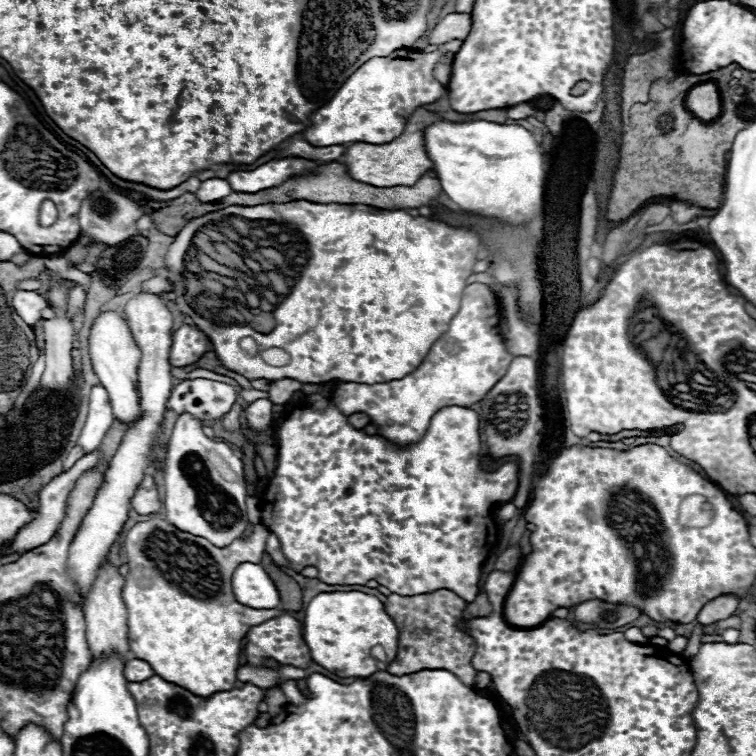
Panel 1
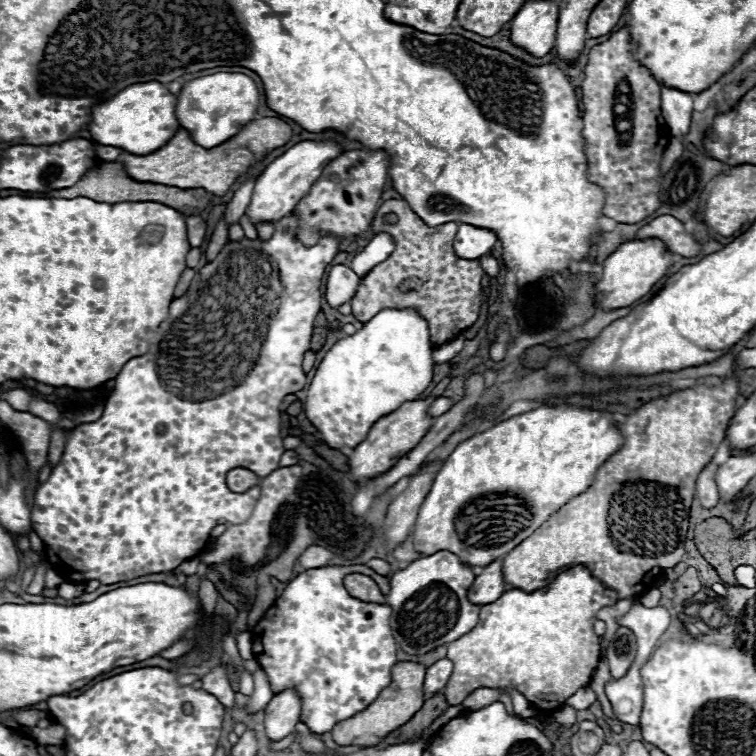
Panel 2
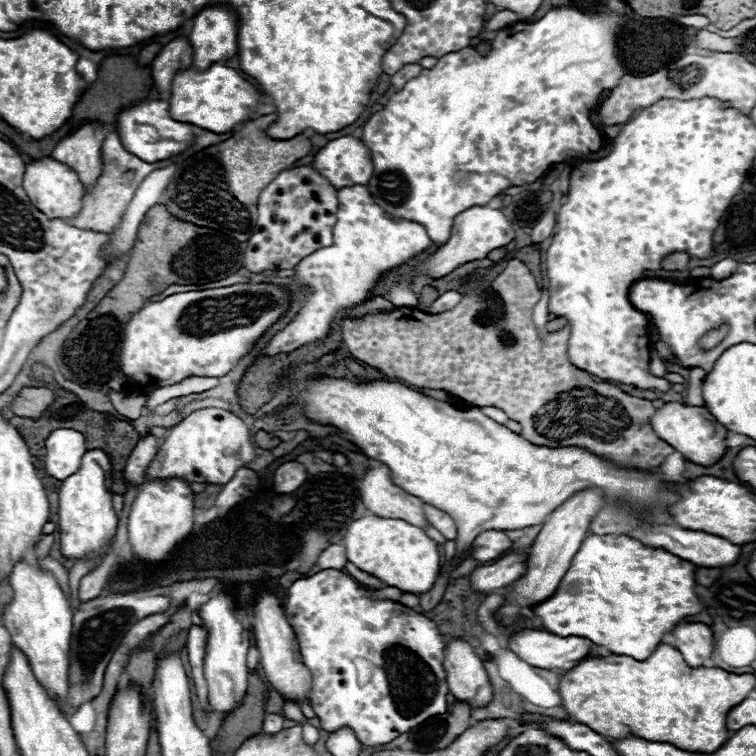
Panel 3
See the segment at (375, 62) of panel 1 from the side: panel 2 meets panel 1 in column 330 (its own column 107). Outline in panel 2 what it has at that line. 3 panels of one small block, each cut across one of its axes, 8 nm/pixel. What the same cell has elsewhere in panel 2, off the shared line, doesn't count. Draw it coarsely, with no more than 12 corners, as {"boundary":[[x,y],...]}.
{"boundary":[[160,82],[92,108],[92,140],[150,154],[180,128]]}

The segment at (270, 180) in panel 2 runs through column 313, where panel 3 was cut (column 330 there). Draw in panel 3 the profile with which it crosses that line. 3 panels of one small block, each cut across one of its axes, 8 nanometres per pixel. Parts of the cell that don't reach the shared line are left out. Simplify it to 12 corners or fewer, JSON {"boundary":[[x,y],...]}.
{"boundary":[[330,140],[312,168],[334,190],[366,186],[372,160],[362,140]]}

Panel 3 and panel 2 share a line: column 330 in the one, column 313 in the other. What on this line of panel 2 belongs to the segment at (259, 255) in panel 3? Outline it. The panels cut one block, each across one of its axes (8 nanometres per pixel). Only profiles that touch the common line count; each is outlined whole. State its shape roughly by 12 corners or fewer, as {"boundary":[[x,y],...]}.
{"boundary":[[384,150],[334,158],[294,208],[304,246],[364,234],[388,180]]}

